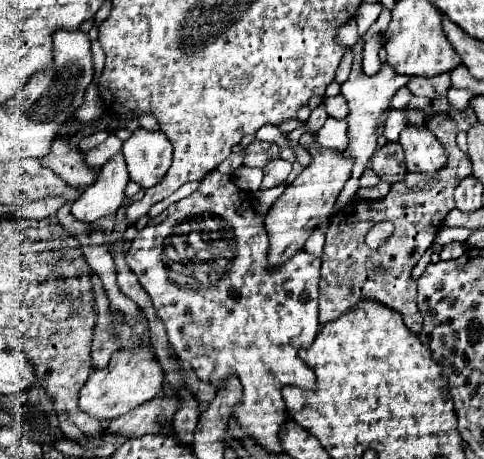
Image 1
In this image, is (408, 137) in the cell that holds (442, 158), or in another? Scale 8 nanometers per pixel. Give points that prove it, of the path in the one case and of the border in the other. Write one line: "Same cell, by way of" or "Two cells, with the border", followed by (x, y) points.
Same cell, by way of (441, 159), (434, 157), (427, 154), (421, 146)

